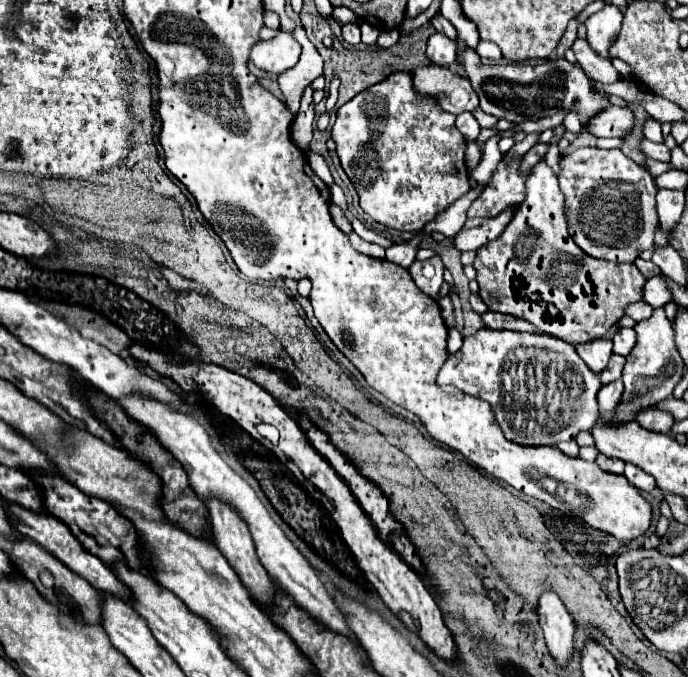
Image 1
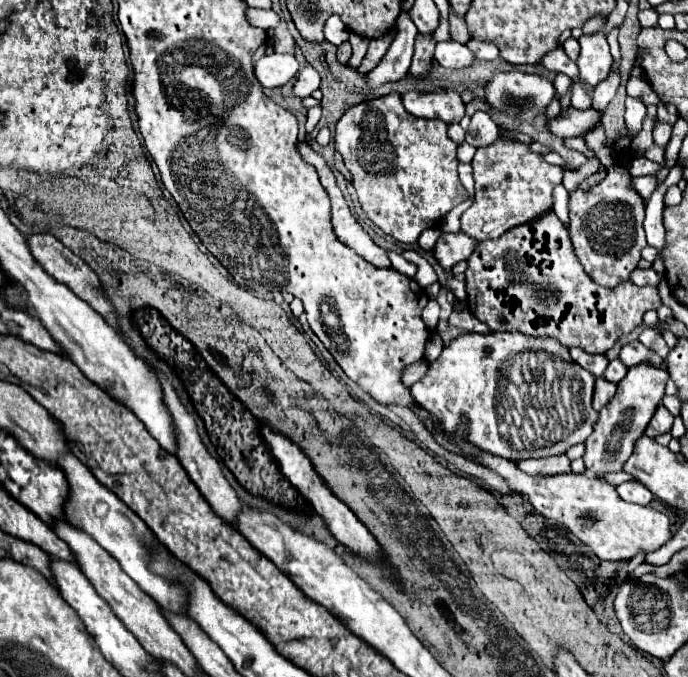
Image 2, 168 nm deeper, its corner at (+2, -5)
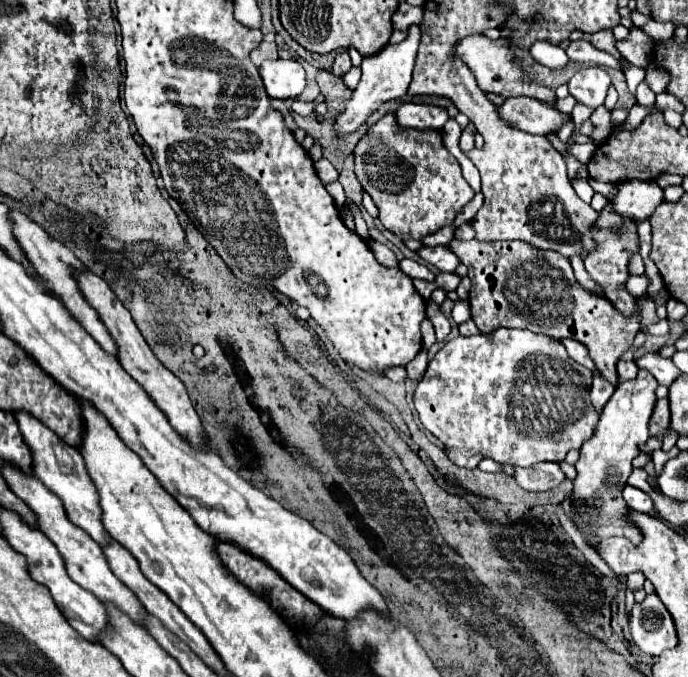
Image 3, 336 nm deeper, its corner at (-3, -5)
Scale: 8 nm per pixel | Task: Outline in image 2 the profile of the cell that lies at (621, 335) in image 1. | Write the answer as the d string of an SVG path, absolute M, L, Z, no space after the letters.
M639 340L623 346L619 358L621 358L621 362L623 362L625 366L637 366L637 364L647 362L647 364L651 364L651 366L655 366L655 368L663 368L663 364L665 364L665 360L663 360L659 354L651 352L649 348L645 348Z

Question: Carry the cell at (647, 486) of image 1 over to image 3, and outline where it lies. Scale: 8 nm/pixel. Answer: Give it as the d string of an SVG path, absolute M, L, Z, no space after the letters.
M628 484L624 486L624 500L632 510L638 510L638 512L650 512L654 508L652 498L646 492L642 492L640 488L628 486Z

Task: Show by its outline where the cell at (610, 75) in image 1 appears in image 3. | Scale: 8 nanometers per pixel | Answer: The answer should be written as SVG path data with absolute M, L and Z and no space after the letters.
M574 40L570 42L570 46L566 48L566 54L570 60L574 62L590 62L590 64L600 64L600 66L608 66L612 56L602 52L602 50L596 50L588 40Z

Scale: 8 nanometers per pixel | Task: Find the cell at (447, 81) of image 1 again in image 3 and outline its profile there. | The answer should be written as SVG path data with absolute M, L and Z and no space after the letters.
M402 104L396 110L396 120L402 128L418 128L418 130L442 130L442 126L450 120L446 108L432 104Z

